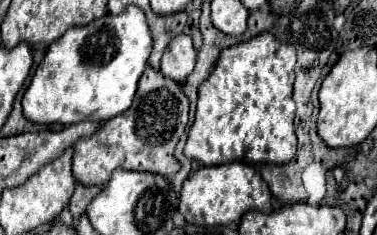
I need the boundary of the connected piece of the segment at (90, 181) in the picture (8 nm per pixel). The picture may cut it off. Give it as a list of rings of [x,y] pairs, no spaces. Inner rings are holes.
[[[147,67],[139,79],[137,95],[125,115],[105,121],[91,137],[79,139],[73,149],[73,175],[85,187],[105,185],[117,167],[133,171],[151,171],[173,179],[179,163],[173,157],[175,145],[187,127],[189,101],[183,87],[173,79],[165,79],[159,71]]]

